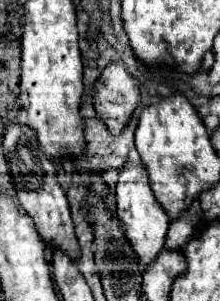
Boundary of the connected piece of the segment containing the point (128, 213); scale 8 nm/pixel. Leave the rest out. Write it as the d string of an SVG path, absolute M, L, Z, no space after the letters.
M127 162L125 168L119 172L117 218L123 224L125 238L129 240L129 244L133 246L133 252L139 258L139 272L143 272L145 268L149 268L149 264L153 264L153 260L157 260L159 252L165 248L165 236L167 236L167 228L169 228L169 216L157 204L143 166L133 166Z

